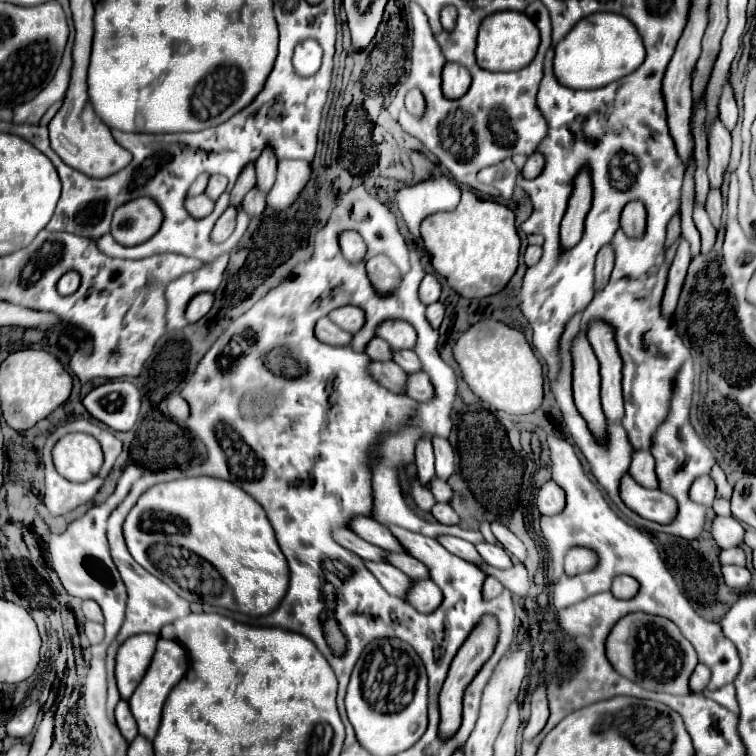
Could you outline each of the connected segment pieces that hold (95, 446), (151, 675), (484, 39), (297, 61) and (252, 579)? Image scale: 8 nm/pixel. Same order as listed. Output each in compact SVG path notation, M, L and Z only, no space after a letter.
M68 434L60 438L52 450L52 456L56 470L64 478L76 482L96 476L104 462L100 444L88 434Z
M160 638L158 646L156 646L156 654L152 658L152 664L150 664L146 676L142 678L142 682L134 690L132 698L128 700L130 702L130 710L132 710L132 714L134 714L136 722L138 722L140 736L144 736L148 740L154 740L154 736L158 732L158 726L160 726L162 706L164 706L164 702L168 698L168 692L178 684L180 678L184 678L186 670L188 670L188 654L186 654L186 650L174 640Z
M496 12L484 18L480 24L476 62L480 68L490 72L516 72L532 62L538 46L540 32L536 32L536 24L532 24L532 20L524 16L524 12Z
M306 40L294 50L294 70L298 76L314 76L322 64L322 48L316 40Z
M198 476L156 484L146 490L124 522L124 538L132 558L150 574L190 602L228 608L248 616L264 616L278 608L288 590L288 564L264 508L236 484Z

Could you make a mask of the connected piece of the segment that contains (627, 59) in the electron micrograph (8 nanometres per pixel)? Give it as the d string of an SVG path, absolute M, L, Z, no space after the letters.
M600 12L580 20L554 52L554 76L562 86L574 90L602 88L634 72L646 58L642 36L636 32L636 26L628 18L612 12Z

